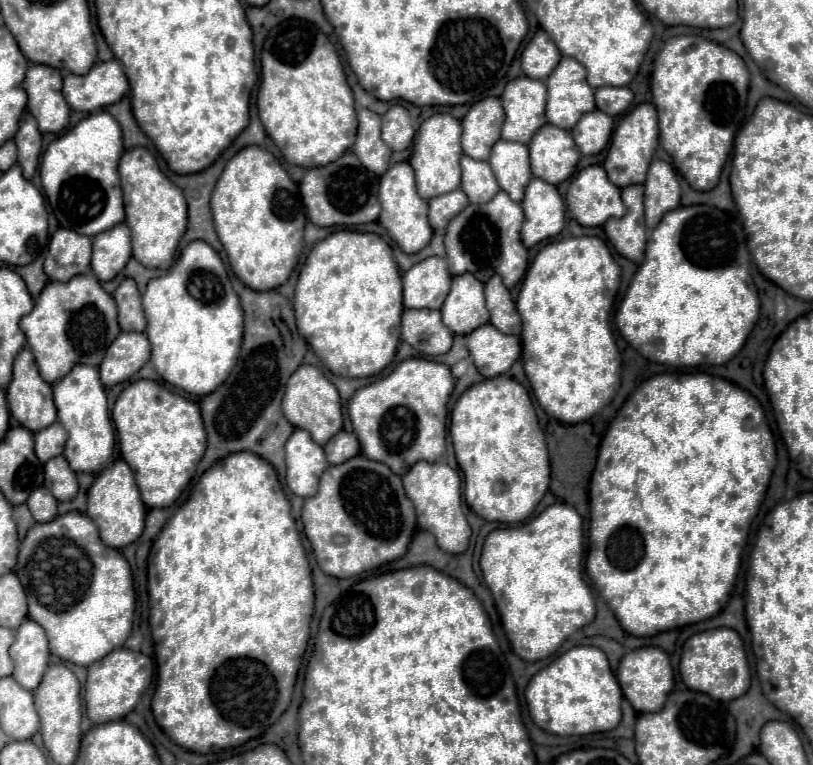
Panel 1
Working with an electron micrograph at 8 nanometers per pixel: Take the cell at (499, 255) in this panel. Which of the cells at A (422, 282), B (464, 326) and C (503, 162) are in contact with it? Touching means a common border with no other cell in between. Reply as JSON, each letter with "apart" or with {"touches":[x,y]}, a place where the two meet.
{"A":{"touches":[447,267]},"B":{"touches":[471,275]},"C":{"touches":[509,196]}}

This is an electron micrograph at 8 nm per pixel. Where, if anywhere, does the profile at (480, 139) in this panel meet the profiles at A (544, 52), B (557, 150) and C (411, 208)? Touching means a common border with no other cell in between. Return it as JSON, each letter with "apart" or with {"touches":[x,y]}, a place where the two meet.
{"A":"apart","B":"apart","C":"apart"}

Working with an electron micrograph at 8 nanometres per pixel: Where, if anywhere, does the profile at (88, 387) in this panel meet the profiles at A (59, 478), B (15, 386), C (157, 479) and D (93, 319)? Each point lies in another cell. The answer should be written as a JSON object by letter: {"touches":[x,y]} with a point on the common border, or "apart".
{"A":{"touches":[69,464]},"B":{"touches":[54,403]},"C":{"touches":[112,423]},"D":{"touches":[71,369]}}

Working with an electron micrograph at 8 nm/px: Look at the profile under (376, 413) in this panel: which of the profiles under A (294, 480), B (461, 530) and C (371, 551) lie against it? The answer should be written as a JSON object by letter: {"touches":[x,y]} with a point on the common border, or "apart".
{"A":"apart","B":{"touches":[415,464]},"C":{"touches":[382,462]}}

